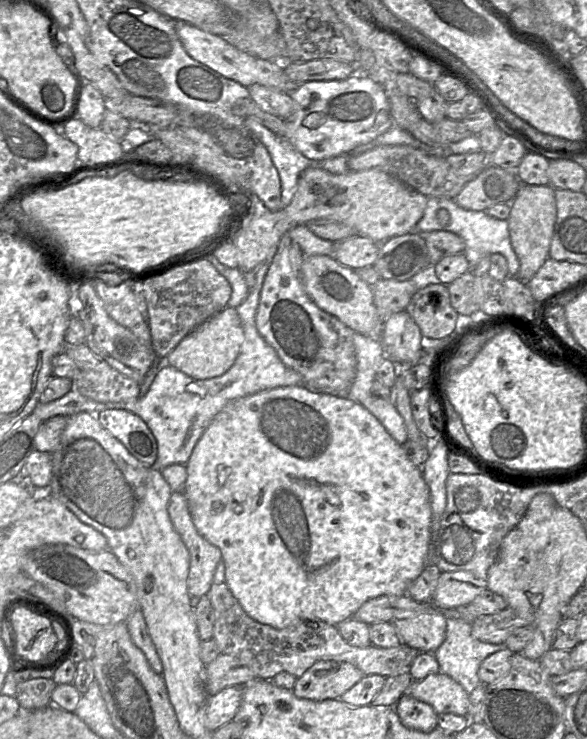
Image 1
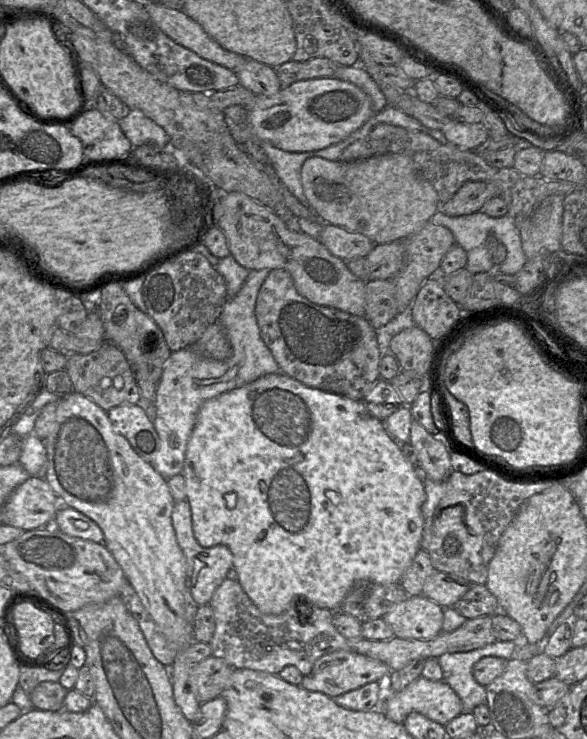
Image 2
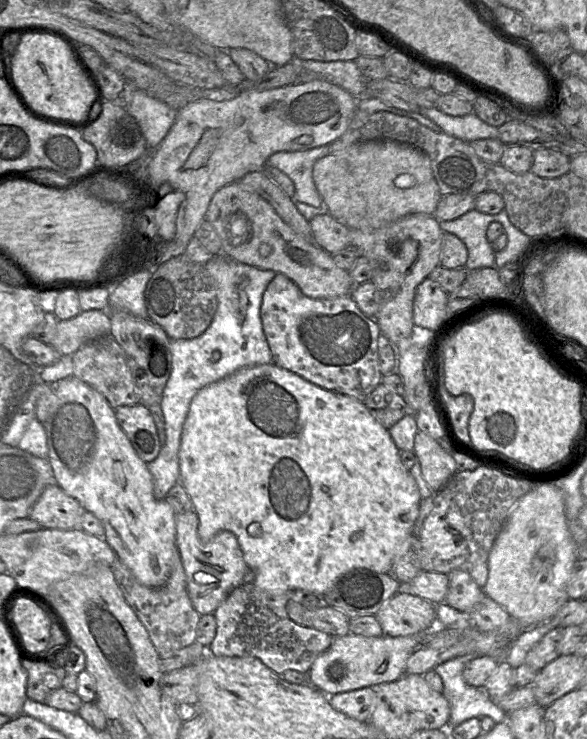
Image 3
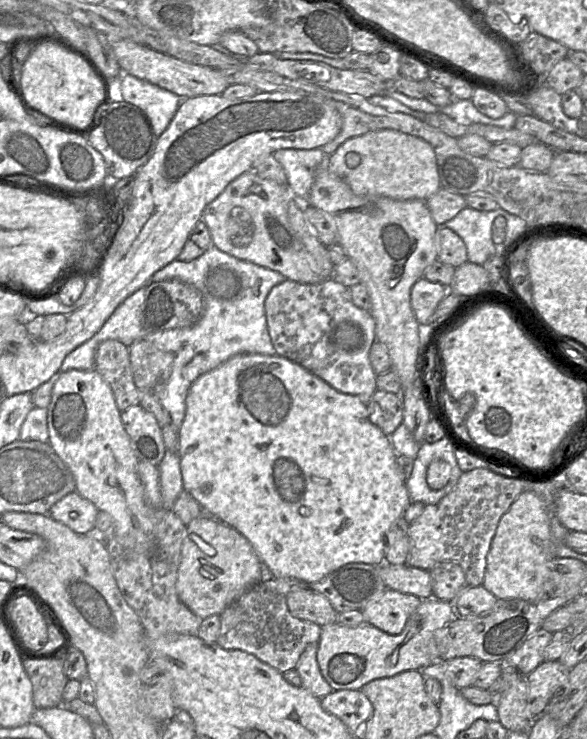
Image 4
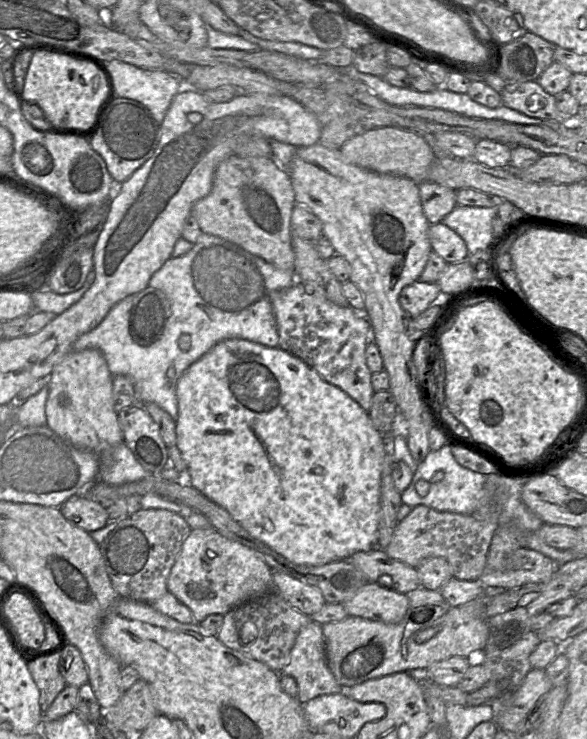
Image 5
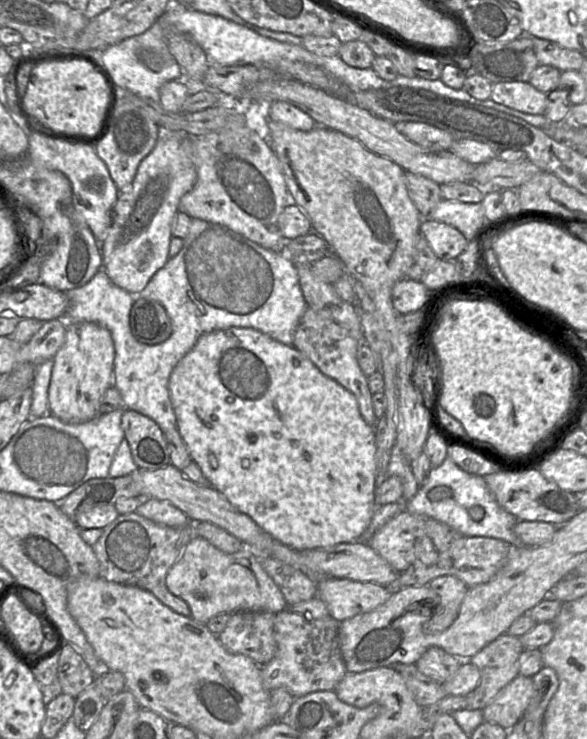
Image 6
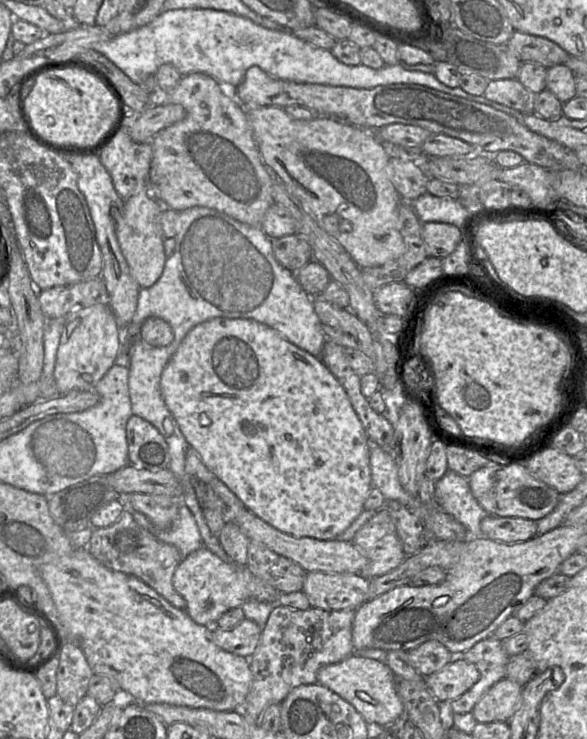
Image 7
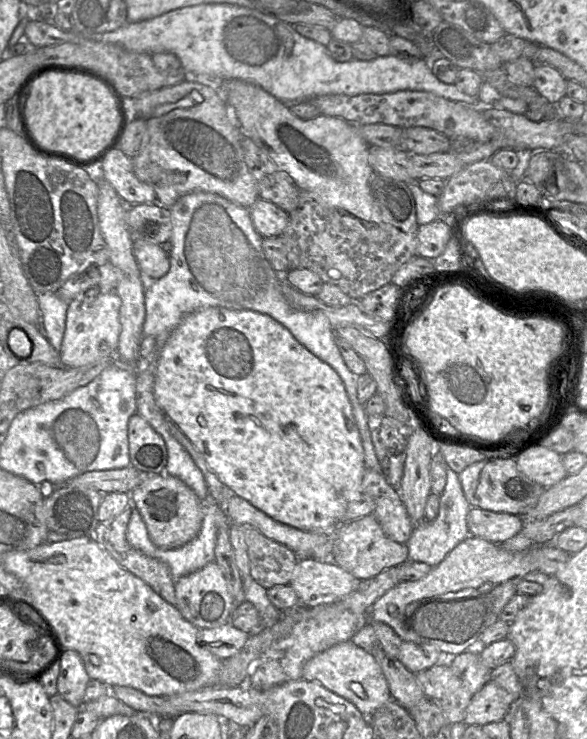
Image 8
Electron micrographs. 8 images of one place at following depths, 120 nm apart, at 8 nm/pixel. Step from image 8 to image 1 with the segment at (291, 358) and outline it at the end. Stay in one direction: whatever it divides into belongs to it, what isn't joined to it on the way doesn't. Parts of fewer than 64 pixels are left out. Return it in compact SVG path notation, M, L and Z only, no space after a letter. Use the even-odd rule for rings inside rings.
M287 386L266 389L252 395L248 395L229 402L211 421L186 463L187 479L184 487L184 495L189 504L189 511L193 524L199 534L208 542L221 550L222 560L225 564L225 583L238 600L243 610L255 621L269 625L276 629L284 629L298 622L323 621L332 625L354 616L360 606L367 600L382 596L407 594L407 589L423 571L428 563L428 545L430 537L430 491L422 476L422 467L415 466L407 457L403 447L398 444L386 431L383 425L366 408L347 397L339 397L327 393L311 391L304 386Z

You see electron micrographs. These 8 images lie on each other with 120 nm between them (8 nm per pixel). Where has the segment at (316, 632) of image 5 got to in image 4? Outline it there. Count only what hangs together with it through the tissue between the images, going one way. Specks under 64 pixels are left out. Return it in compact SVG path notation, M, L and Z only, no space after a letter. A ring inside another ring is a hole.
M317 642L309 644L301 654L295 670L300 675L301 687L307 689L317 698L322 699L334 690L321 674L317 662L318 648L319 643Z

